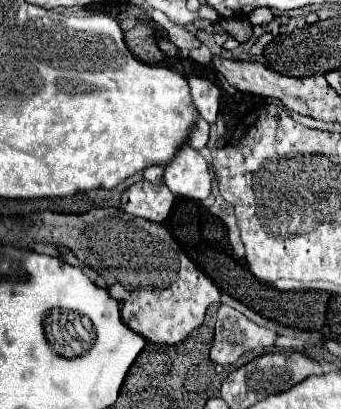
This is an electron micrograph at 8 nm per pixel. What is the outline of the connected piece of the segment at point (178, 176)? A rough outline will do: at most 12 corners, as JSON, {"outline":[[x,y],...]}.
{"outline":[[184,145],[166,165],[164,183],[174,195],[206,199],[206,159]]}

